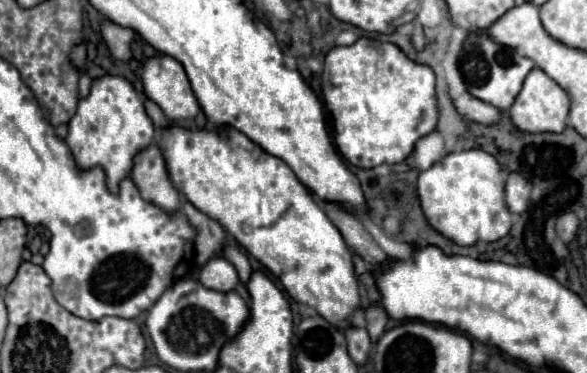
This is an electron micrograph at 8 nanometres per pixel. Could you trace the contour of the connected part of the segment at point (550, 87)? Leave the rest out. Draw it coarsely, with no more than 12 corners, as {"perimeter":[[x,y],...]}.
{"perimeter":[[533,68],[509,108],[521,132],[561,132],[569,98]]}

